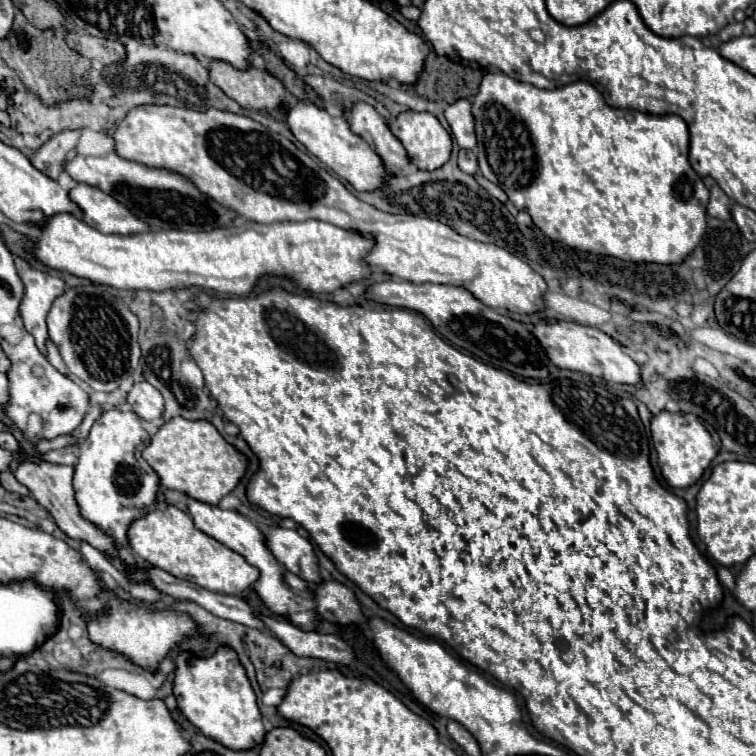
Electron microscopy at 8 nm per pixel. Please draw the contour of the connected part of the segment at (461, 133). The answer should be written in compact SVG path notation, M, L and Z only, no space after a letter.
M459 99L457 103L453 103L445 109L445 117L451 125L451 131L459 143L459 147L475 149L477 137L475 137L475 119L471 113L471 103L467 99Z

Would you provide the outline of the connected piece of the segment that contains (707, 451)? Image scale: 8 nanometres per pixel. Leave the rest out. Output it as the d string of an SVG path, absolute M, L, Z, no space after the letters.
M661 411L651 419L651 439L657 451L657 463L661 469L663 479L669 487L691 487L697 483L713 457L719 453L719 437L713 429L709 429L699 417L695 415L675 415L669 411Z

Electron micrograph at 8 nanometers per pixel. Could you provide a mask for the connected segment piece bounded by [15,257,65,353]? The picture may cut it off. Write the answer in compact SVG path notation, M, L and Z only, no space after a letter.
M21 257L15 259L15 267L21 281L25 283L25 299L21 303L21 317L25 321L25 329L35 337L35 343L37 347L41 347L41 353L47 353L45 351L45 339L47 339L45 317L51 309L53 299L57 299L57 295L63 293L65 283L59 277L49 275L47 271L33 269Z

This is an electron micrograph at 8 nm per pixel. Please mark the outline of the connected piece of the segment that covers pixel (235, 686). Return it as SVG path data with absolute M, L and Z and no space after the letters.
M219 647L209 659L187 659L187 653L177 657L177 671L173 681L173 695L177 697L177 705L187 721L195 725L205 737L221 743L231 751L261 747L267 731L263 727L255 693L235 651L229 647Z

